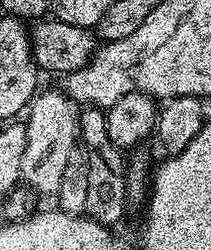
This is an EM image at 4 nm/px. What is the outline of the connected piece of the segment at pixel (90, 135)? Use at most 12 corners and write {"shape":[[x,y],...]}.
{"shape":[[85,107],[78,140],[87,155],[85,213],[116,226],[130,208],[128,160]]}

